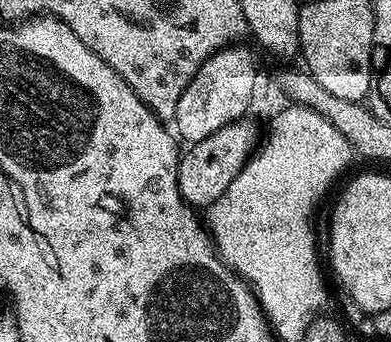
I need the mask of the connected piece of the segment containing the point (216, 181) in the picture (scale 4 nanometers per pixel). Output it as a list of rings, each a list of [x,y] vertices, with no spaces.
[[[244,116],[238,122],[221,128],[221,132],[205,136],[205,140],[194,143],[188,149],[191,151],[188,154],[186,151],[180,157],[177,184],[186,205],[192,208],[212,206],[217,196],[221,196],[221,192],[225,192],[225,188],[233,184],[233,176],[237,176],[261,138],[261,130],[259,134],[258,128],[249,119],[250,117]]]

